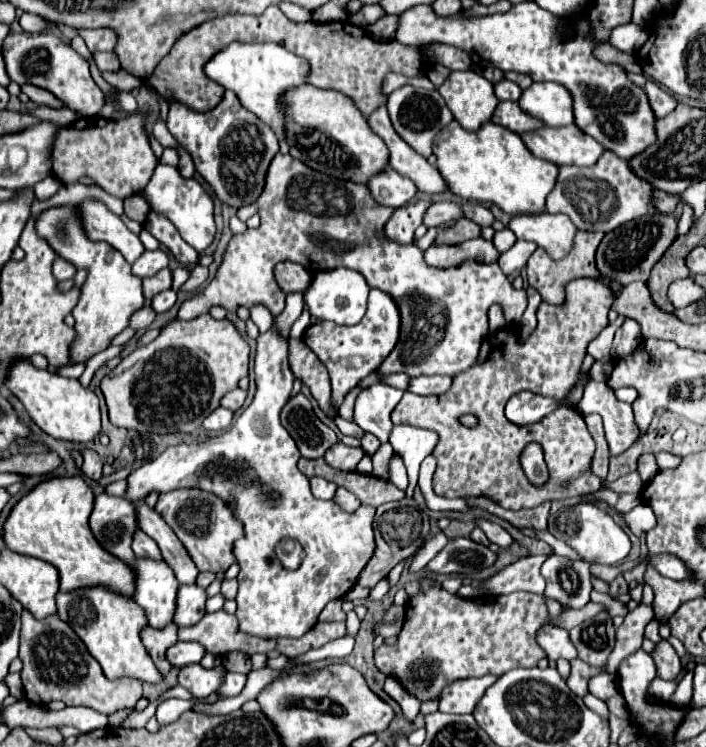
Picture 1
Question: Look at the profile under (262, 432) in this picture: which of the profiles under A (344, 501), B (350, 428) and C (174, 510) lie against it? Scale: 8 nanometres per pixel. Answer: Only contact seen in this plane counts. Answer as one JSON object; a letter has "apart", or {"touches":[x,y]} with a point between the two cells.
{"A":{"touches":[343,507]},"B":"apart","C":{"touches":[226,503]}}

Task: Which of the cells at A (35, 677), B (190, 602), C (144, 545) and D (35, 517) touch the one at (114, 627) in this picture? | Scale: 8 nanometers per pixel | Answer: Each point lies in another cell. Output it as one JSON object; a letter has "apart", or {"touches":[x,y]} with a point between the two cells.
{"A":{"touches":[92,655]},"B":"apart","C":"apart","D":{"touches":[98,585]}}

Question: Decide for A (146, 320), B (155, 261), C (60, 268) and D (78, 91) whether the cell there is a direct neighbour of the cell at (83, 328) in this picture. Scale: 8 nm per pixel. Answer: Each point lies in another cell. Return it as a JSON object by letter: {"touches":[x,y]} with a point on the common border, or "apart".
{"A":{"touches":[132,315]},"B":{"touches":[134,274]},"C":{"touches":[68,261]},"D":"apart"}

